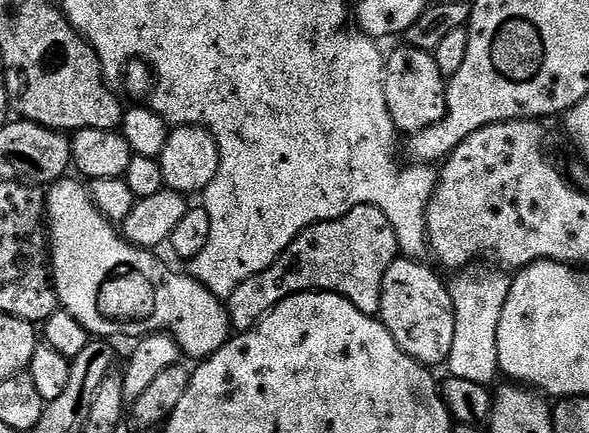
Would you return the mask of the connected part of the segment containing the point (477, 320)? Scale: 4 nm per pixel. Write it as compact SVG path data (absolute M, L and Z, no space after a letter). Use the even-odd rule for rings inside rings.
M476 268L462 271L461 280L449 284L455 310L455 342L451 346L447 372L449 376L463 378L463 382L489 386L492 385L492 380L499 376L497 331L511 280L504 271L492 272L489 268Z

